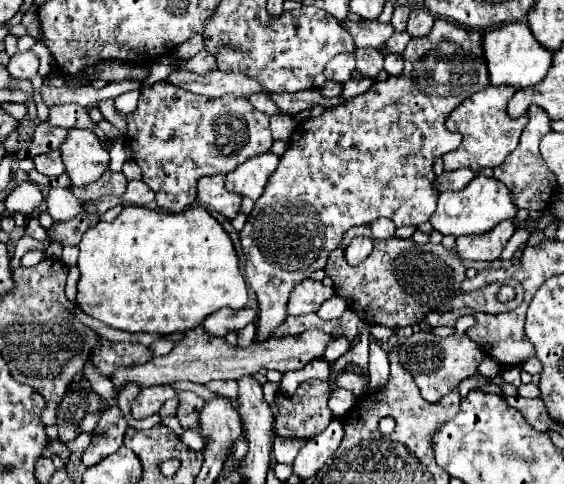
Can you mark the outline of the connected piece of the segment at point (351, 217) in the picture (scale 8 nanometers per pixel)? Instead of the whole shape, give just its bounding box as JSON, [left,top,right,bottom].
[240,19,490,341]

